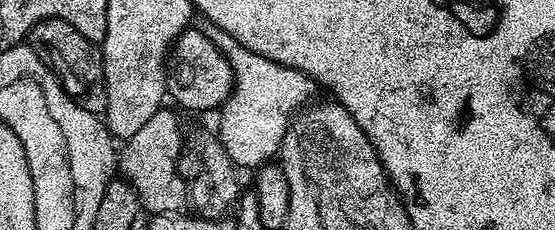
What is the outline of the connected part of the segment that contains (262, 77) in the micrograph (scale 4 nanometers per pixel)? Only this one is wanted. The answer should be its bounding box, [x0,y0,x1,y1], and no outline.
[196,18,316,169]

